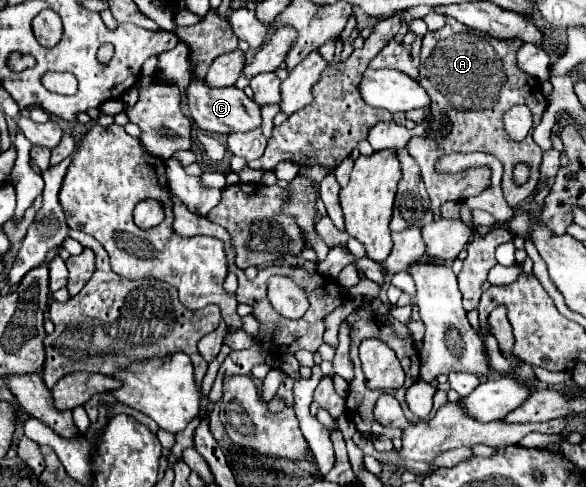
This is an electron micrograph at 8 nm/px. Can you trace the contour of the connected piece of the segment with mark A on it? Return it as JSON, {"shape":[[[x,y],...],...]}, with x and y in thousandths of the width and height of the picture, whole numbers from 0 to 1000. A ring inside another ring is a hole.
{"shape":[[[765,37],[761,53],[744,66],[730,66],[720,78],[720,111],[717,111],[717,172],[724,185],[730,185],[730,197],[737,201],[737,226],[734,234],[741,246],[751,246],[751,234],[761,230],[771,246],[771,271],[761,283],[717,283],[703,279],[696,292],[700,320],[717,337],[720,366],[727,374],[727,390],[737,415],[741,448],[751,448],[747,427],[765,411],[782,407],[802,407],[826,390],[826,353],[819,345],[792,349],[782,357],[747,357],[741,349],[741,337],[751,320],[765,312],[833,312],[845,316],[860,337],[860,366],[857,366],[857,390],[867,423],[881,427],[891,411],[898,411],[922,366],[922,333],[925,333],[925,308],[911,296],[908,275],[901,275],[891,292],[874,287],[863,267],[857,238],[863,226],[870,226],[881,214],[894,214],[904,222],[911,238],[911,255],[922,251],[928,226],[932,226],[932,197],[922,185],[922,168],[881,136],[881,107],[891,94],[891,82],[850,82],[836,70],[799,62],[799,53]],[[884,333],[904,337],[904,370],[894,382],[877,378],[874,370],[874,345]]]}

